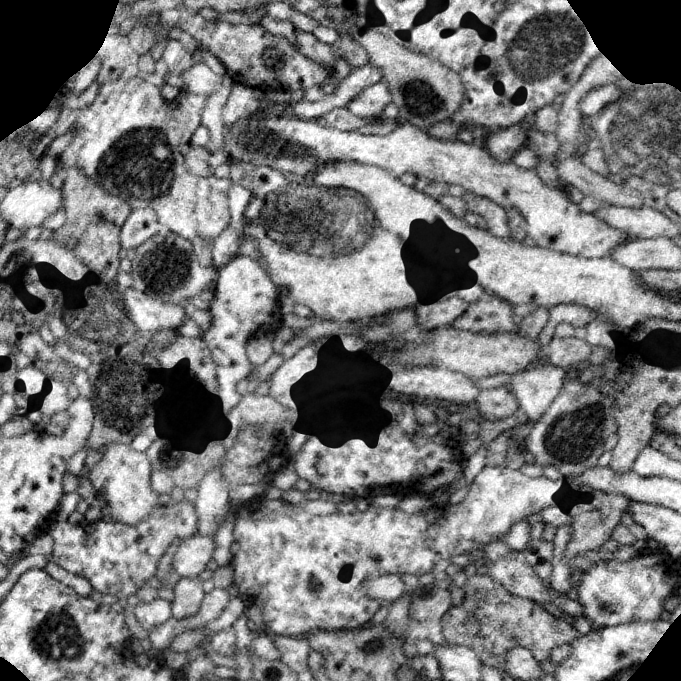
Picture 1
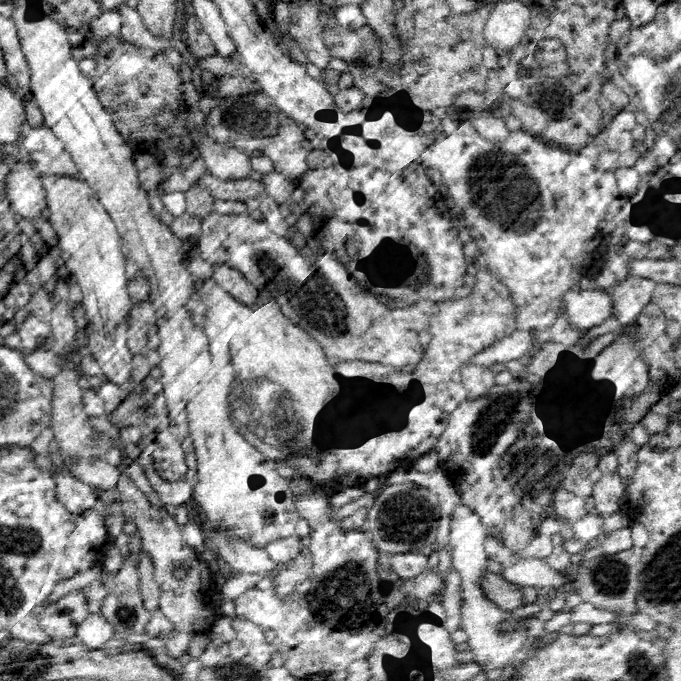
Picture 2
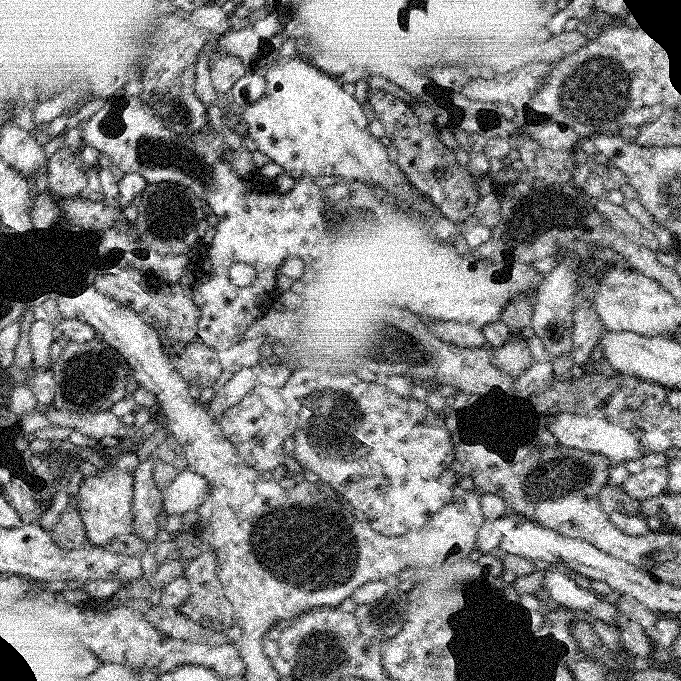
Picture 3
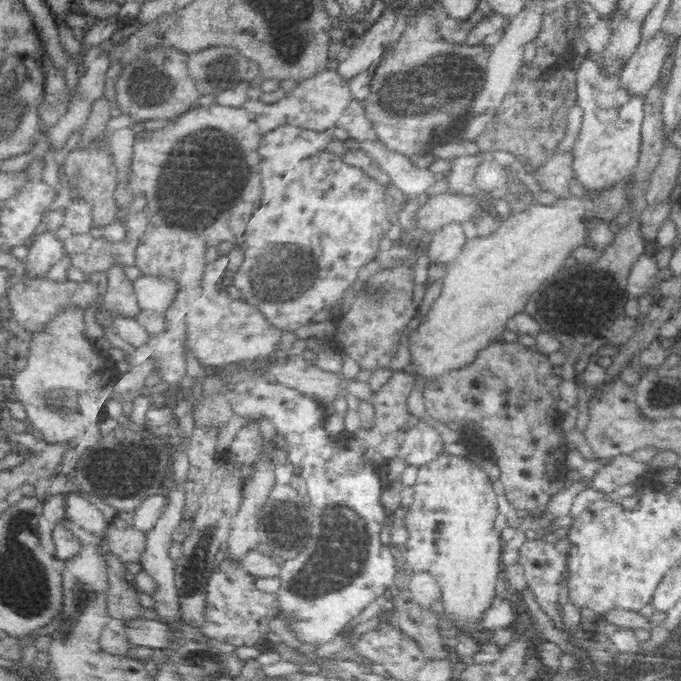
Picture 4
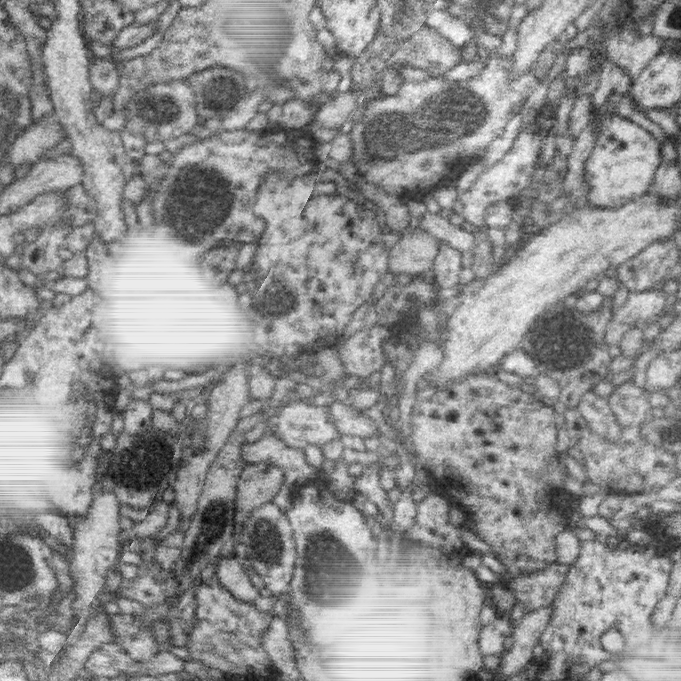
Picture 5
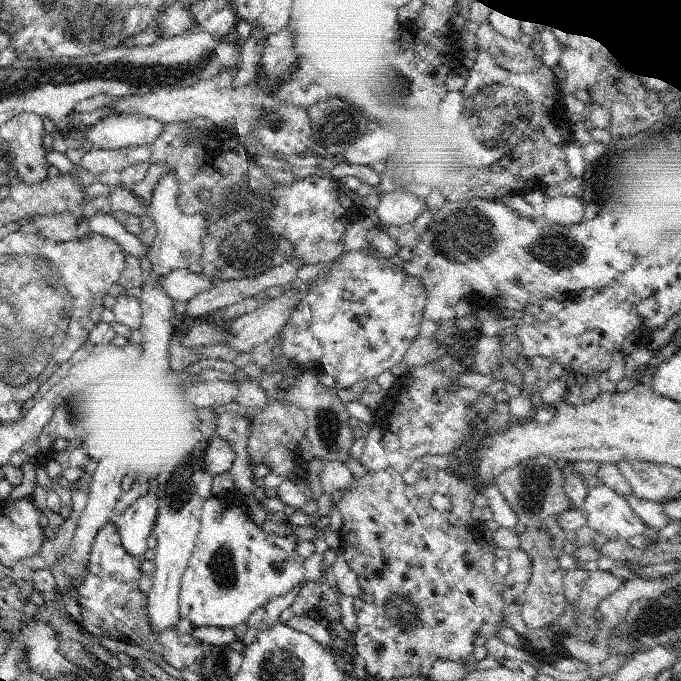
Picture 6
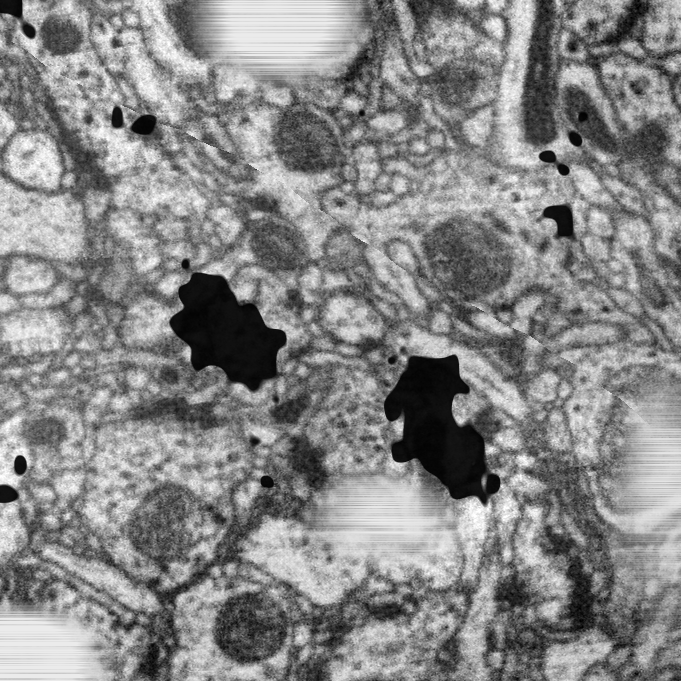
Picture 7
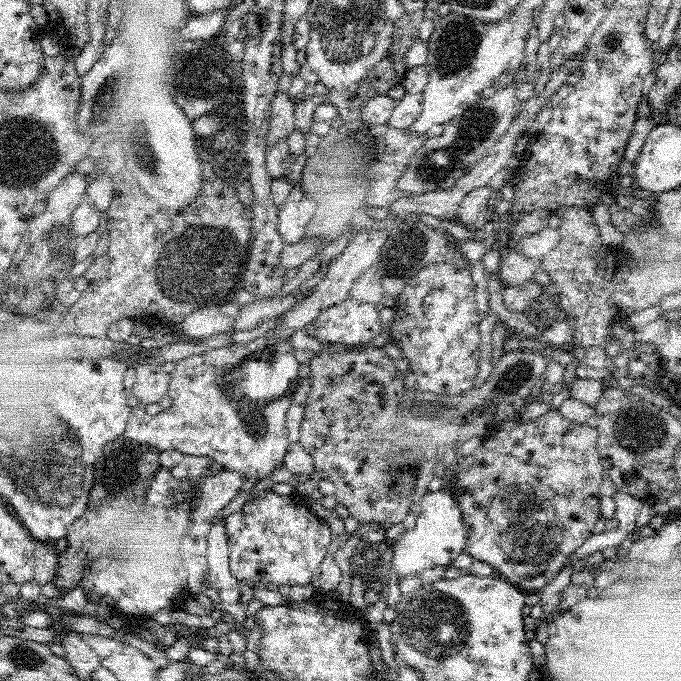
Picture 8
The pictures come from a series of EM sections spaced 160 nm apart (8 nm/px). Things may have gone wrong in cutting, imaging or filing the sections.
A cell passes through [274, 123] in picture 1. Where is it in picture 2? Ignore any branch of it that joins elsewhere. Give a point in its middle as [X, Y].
[91, 245]

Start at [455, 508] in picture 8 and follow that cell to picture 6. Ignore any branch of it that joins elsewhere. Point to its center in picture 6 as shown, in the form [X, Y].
[234, 567]

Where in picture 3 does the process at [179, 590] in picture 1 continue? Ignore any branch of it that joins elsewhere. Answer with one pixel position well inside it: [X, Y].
[147, 497]

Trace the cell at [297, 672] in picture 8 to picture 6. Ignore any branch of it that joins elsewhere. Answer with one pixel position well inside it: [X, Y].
[108, 598]

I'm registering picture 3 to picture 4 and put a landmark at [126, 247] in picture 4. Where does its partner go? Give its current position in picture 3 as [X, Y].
[203, 533]

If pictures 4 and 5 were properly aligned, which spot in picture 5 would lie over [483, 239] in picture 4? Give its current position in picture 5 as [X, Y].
[477, 268]

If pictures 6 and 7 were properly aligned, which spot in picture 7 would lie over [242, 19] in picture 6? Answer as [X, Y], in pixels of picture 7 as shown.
[590, 48]

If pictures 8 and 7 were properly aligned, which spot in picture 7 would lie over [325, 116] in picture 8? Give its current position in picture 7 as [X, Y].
[346, 111]

